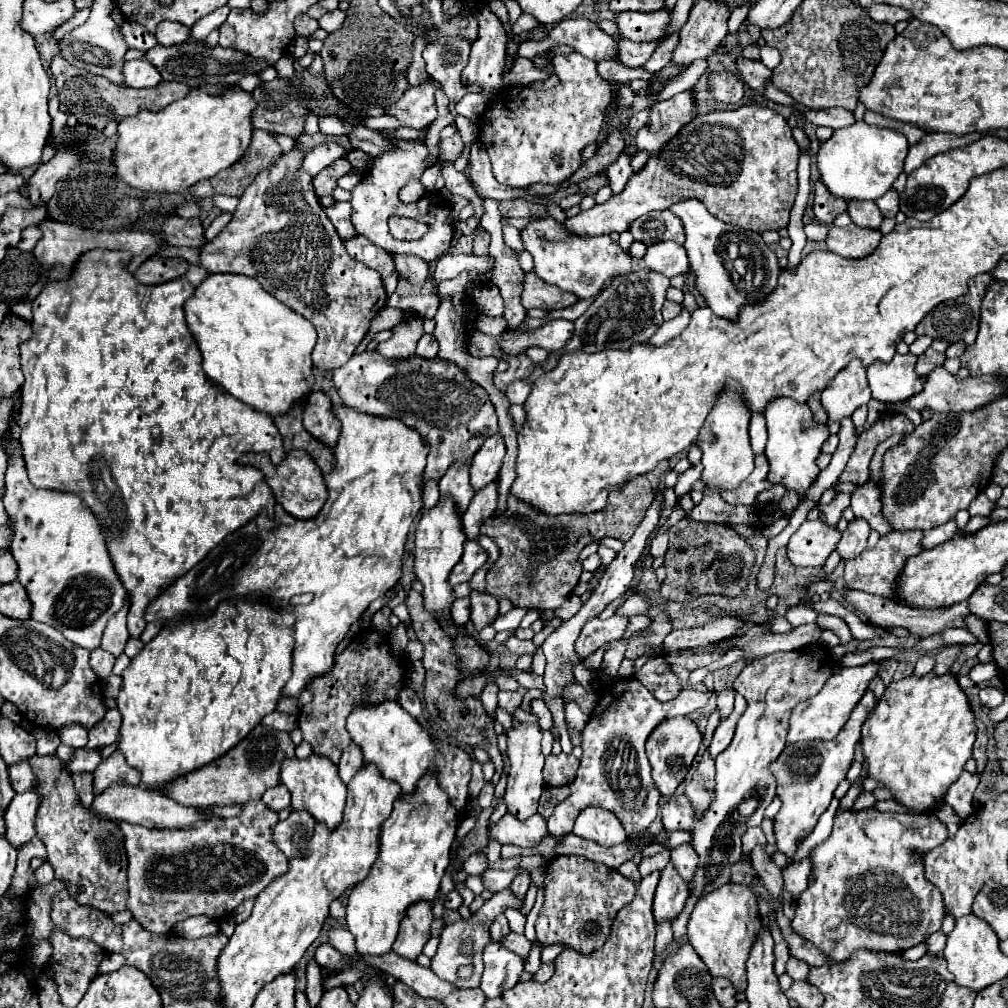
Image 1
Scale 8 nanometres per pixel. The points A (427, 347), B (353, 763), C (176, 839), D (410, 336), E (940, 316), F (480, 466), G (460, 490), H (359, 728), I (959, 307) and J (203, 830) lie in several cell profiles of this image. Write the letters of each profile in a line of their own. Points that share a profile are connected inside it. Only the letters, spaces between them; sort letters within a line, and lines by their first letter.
A
B
C J
D
E I
F
G
H

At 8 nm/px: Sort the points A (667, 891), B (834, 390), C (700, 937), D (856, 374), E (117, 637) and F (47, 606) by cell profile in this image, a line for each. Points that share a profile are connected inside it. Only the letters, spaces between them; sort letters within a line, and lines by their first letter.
A
B D
C
E
F

